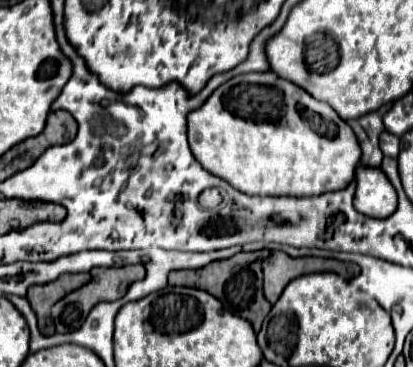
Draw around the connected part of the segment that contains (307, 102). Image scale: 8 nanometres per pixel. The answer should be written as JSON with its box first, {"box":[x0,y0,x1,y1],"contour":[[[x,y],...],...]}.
{"box":[188,70,360,196],"contour":[[[268,70],[268,72],[240,74],[240,76],[230,78],[222,86],[218,86],[200,108],[196,108],[196,110],[192,110],[188,114],[188,142],[190,142],[190,150],[196,156],[196,160],[210,174],[216,174],[218,178],[226,180],[232,188],[236,188],[236,190],[240,190],[244,194],[256,194],[256,196],[316,196],[316,194],[330,192],[330,190],[342,190],[342,188],[346,188],[354,180],[354,170],[356,170],[356,166],[360,162],[358,140],[356,140],[352,128],[332,110],[332,106],[328,106],[326,102],[320,102],[320,100],[312,98],[304,88],[292,84],[290,80],[280,78],[272,70]]]}

